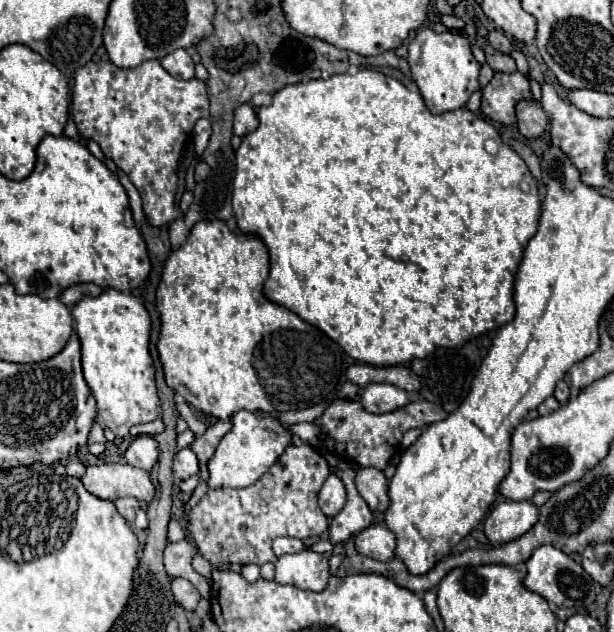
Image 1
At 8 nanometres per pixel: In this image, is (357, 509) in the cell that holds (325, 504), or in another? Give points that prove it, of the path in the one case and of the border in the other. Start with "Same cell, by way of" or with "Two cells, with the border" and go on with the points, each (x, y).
Two cells, with the border (330, 519), (343, 509), (346, 502), (346, 486), (338, 474)

